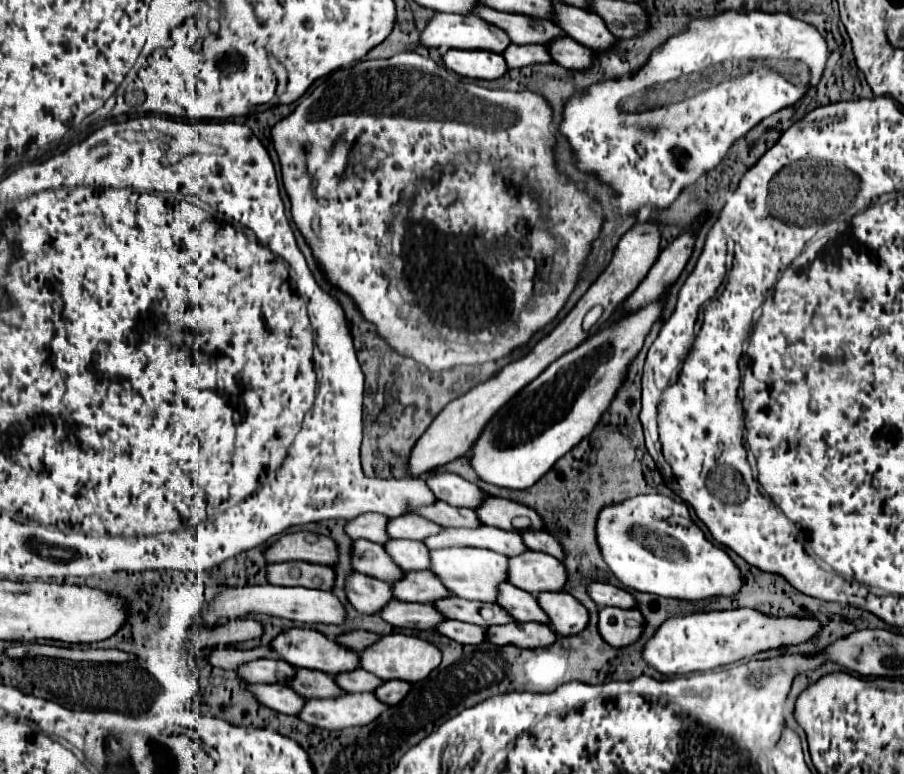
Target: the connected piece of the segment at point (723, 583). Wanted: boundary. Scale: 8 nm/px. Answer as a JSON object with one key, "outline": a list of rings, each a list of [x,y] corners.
{"outline":[[[637,495],[633,499],[607,505],[597,515],[597,545],[611,573],[629,589],[675,599],[707,599],[733,595],[741,583],[731,557],[709,543],[693,523],[685,503],[665,495]]]}

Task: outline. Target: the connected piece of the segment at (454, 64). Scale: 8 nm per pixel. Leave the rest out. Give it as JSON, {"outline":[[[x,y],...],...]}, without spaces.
{"outline":[[[449,49],[441,59],[449,71],[471,79],[497,79],[507,71],[503,55],[493,51]]]}

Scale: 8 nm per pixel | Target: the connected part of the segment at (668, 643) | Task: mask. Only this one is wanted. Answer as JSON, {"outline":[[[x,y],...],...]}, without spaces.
{"outline":[[[753,609],[707,611],[691,615],[675,615],[663,621],[643,645],[643,661],[663,675],[685,675],[693,671],[709,671],[733,661],[751,657],[759,651],[795,645],[819,631],[813,619],[775,619]]]}

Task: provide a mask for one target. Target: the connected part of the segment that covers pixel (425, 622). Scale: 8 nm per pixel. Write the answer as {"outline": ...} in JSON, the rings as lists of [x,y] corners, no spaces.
{"outline":[[[389,601],[381,611],[377,611],[383,621],[391,623],[393,627],[407,627],[407,629],[433,629],[443,617],[441,613],[429,603],[405,603],[405,601]]]}

